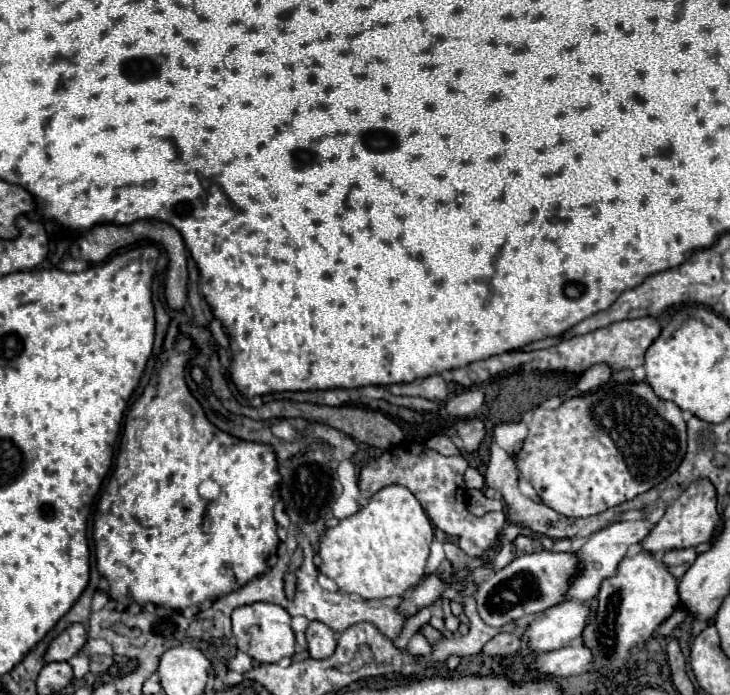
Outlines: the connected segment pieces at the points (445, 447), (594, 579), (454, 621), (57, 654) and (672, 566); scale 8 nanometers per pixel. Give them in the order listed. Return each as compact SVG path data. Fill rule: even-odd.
M436 435L426 443L430 449L442 453L442 455L458 455L460 449L452 443L452 439L448 435Z
M644 517L644 519L638 519L638 521L618 521L618 523L612 523L604 529L600 529L600 531L596 531L594 535L590 535L590 539L576 551L578 557L580 557L580 563L582 563L582 571L572 581L568 595L574 597L574 599L580 599L580 601L596 597L602 579L616 573L616 567L622 561L622 557L626 555L626 551L630 549L630 545L640 543L648 535L648 531L650 531L650 521Z
M442 599L442 609L444 609L444 627L446 627L448 631L458 631L460 619L452 613L450 601L448 601L448 599Z
M80 623L70 625L64 633L60 633L48 647L46 661L68 661L86 645L86 629Z
M674 549L674 551L666 551L662 557L662 563L666 565L666 569L680 579L684 575L684 571L694 563L696 559L696 551L694 549ZM686 565L686 569L684 569Z

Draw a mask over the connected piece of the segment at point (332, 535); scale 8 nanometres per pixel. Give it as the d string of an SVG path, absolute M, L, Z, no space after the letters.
M390 485L380 489L370 503L356 515L340 521L336 527L326 529L326 537L320 543L318 555L322 557L320 573L336 581L336 585L346 593L356 593L362 599L384 599L400 597L410 587L418 585L426 575L426 561L430 555L430 543L434 539L434 529L424 513L420 501L400 485Z

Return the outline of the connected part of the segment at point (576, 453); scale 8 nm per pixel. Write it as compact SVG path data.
M642 381L572 397L558 409L534 409L516 467L548 507L566 517L590 517L662 483L676 471L684 453L682 411L658 399Z

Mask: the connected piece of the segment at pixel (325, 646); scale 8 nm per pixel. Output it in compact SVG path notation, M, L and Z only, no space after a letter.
M312 621L306 629L308 653L312 659L326 659L336 651L336 633L320 621Z

